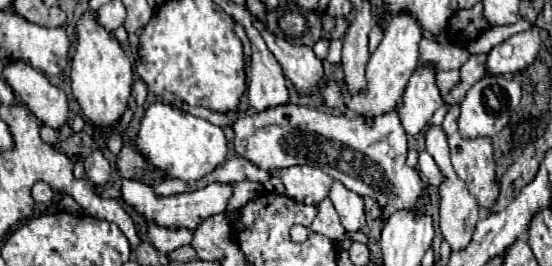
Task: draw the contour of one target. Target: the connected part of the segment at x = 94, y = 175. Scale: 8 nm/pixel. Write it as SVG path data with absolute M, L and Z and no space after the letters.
M97 150L91 156L87 156L83 160L85 164L85 174L87 178L95 184L95 186L105 186L109 182L109 174L111 174L111 166L107 162L107 158Z

